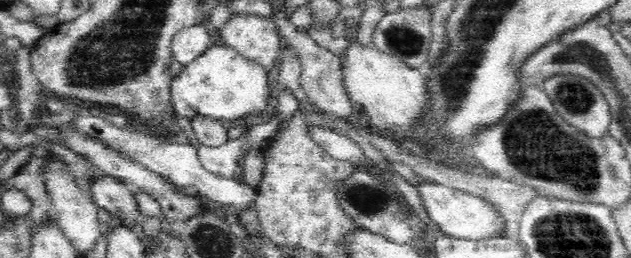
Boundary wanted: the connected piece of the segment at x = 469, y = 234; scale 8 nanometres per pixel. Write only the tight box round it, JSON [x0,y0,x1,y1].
[413,178,503,240]

